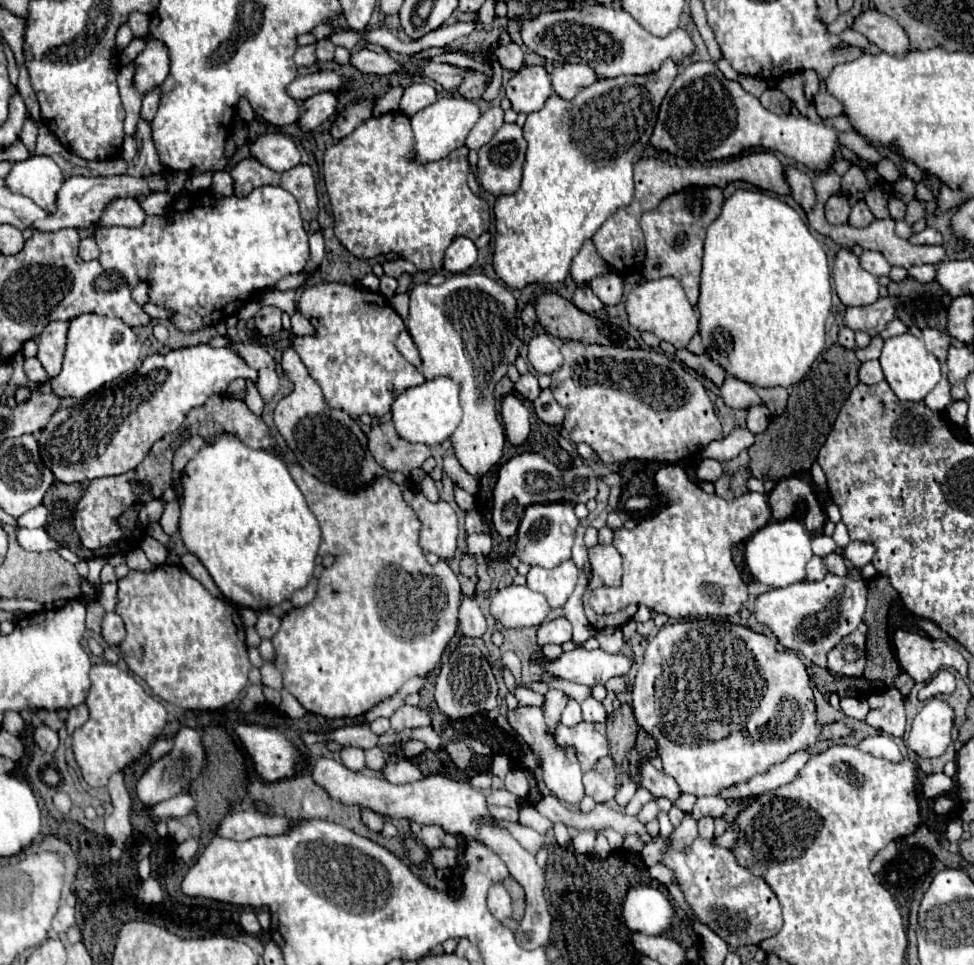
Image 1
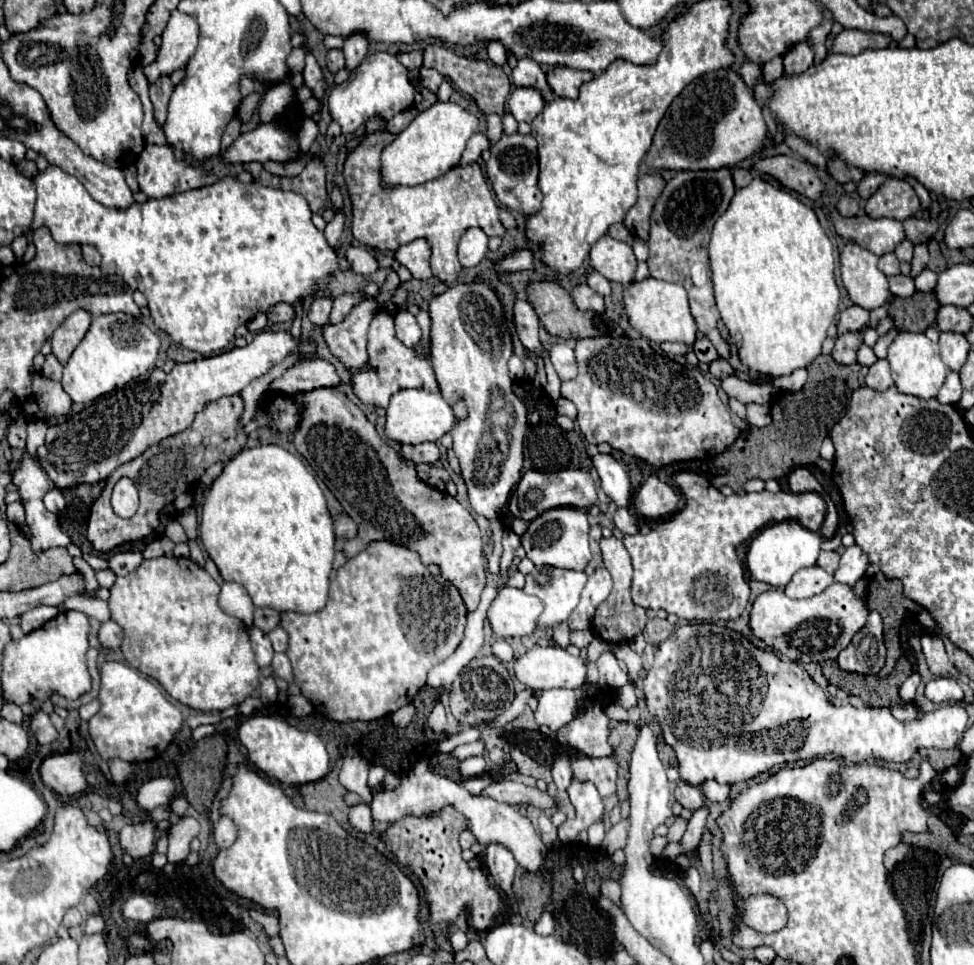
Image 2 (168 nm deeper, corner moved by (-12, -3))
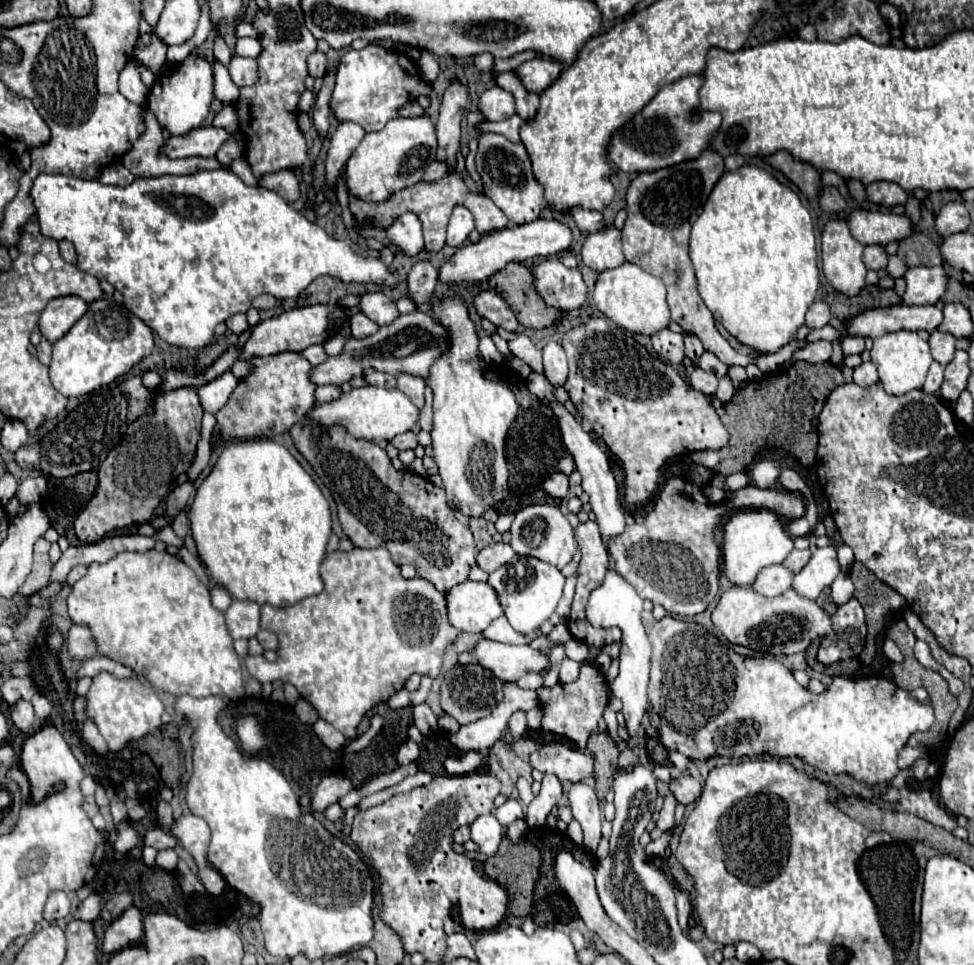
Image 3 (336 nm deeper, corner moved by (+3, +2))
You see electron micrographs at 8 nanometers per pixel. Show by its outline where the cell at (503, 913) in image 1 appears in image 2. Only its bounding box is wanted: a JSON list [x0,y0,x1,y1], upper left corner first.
[484,845,516,895]

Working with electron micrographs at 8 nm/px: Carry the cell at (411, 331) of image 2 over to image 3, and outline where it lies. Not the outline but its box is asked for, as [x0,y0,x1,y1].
[359,292,399,326]

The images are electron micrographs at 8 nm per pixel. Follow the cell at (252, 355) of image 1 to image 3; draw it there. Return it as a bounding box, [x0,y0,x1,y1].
[311,310,451,386]

